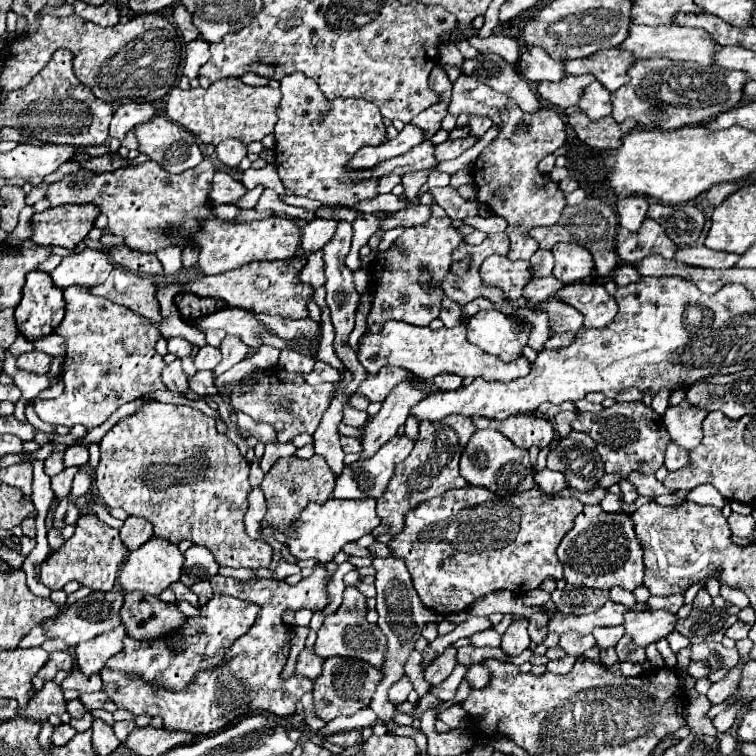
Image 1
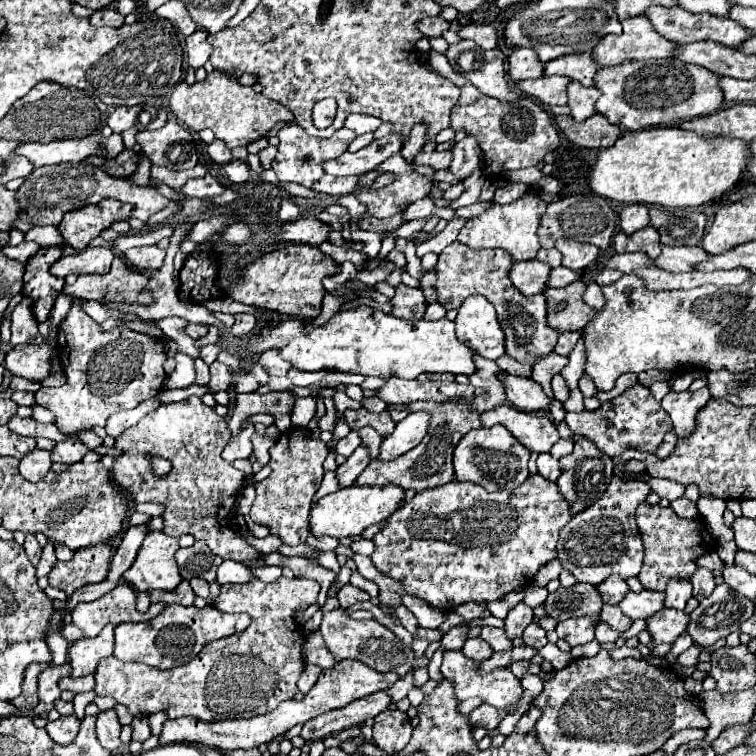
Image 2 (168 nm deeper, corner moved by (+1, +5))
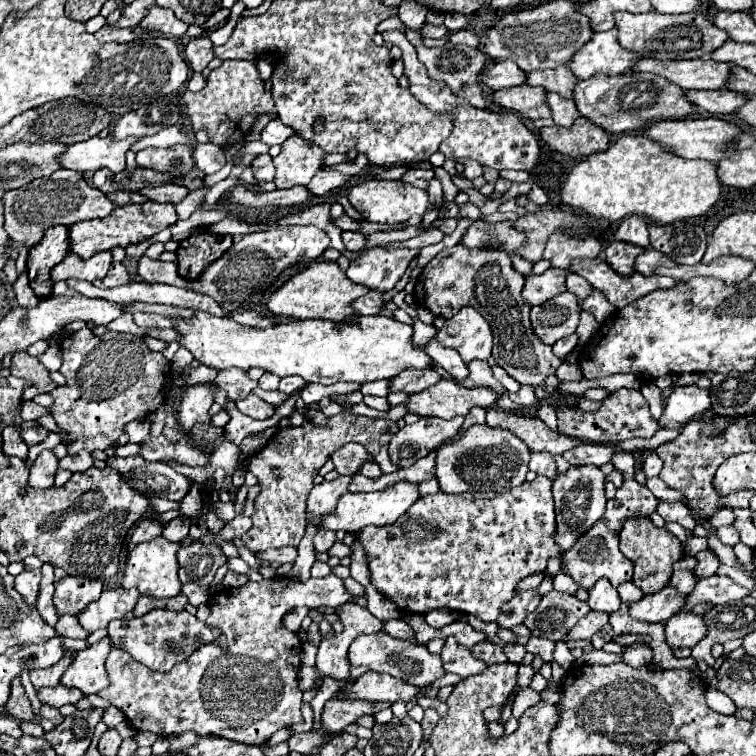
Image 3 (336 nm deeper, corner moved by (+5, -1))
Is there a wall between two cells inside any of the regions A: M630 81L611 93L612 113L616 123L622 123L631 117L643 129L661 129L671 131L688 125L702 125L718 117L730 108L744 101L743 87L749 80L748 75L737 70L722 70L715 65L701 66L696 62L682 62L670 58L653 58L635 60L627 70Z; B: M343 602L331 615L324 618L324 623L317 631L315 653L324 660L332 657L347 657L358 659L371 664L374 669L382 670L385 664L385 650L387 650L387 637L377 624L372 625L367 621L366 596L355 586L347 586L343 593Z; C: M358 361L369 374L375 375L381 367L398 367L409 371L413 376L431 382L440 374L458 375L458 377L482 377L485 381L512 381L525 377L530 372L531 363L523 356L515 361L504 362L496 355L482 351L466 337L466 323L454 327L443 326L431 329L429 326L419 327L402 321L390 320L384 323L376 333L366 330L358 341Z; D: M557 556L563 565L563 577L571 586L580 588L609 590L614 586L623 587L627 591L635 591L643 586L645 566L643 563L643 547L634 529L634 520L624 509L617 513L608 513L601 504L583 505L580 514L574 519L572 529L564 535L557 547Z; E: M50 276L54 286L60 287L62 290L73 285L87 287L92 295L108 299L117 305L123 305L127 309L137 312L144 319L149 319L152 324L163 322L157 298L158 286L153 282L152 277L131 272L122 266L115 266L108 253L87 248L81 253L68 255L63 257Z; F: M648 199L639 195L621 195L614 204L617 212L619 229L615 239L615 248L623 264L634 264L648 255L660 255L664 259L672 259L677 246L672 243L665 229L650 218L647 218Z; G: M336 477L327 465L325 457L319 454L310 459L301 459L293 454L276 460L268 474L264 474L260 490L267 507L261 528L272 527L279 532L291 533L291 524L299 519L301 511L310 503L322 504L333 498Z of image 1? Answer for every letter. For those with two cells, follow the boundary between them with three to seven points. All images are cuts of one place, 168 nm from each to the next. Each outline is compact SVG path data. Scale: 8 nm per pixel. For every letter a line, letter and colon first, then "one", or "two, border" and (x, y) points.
A: one
B: one
C: one
D: one
E: two, border (114, 265), (100, 284), (94, 284), (88, 288)
F: two, border (646, 217), (636, 232), (632, 232), (622, 226), (619, 227)
G: one

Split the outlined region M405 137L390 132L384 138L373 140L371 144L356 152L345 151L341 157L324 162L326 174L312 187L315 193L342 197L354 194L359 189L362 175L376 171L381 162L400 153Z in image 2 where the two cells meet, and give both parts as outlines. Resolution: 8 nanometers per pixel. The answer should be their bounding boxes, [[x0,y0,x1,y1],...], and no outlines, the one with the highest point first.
[[324,132,405,176],[312,174,362,197]]

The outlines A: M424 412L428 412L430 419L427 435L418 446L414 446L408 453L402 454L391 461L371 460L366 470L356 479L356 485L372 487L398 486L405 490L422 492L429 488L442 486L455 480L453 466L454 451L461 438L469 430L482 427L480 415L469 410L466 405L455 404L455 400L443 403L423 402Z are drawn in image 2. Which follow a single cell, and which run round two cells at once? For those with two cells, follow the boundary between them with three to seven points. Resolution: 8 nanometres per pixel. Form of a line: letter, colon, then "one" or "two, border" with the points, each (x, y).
A: one

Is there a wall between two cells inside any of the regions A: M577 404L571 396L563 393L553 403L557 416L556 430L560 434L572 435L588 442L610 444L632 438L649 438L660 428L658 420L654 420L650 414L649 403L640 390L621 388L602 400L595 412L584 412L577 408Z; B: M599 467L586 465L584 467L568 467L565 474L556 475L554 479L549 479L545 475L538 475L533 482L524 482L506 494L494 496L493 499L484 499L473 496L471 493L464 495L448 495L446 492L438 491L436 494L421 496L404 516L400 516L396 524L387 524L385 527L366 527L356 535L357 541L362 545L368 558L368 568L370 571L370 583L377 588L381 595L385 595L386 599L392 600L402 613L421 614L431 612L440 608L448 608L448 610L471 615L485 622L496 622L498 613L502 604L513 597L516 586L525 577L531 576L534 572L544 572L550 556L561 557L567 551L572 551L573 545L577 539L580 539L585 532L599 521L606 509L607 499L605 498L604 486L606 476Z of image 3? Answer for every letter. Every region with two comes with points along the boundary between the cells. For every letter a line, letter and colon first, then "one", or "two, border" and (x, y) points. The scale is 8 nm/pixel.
A: one
B: two, border (552, 479), (551, 494), (553, 496), (555, 522), (553, 542), (561, 555)

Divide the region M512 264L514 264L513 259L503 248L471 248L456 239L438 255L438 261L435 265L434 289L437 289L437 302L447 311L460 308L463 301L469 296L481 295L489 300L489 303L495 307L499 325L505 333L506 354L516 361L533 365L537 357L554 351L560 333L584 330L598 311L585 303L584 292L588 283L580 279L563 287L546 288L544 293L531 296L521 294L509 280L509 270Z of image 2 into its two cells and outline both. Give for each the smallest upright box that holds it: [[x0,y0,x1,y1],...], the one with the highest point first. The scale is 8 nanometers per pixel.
[[434,239,560,365],[544,279,598,333]]

